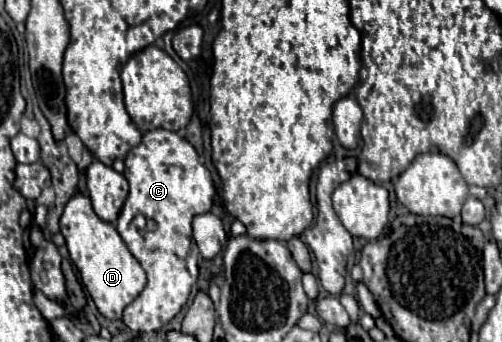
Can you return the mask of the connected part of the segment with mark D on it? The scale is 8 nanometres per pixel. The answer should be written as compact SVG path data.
M76 194L64 208L60 218L60 232L66 238L70 258L76 264L82 284L92 296L98 312L108 320L122 320L124 308L136 300L136 296L146 286L146 272L130 254L114 224L104 222L94 214L92 202L86 194Z

